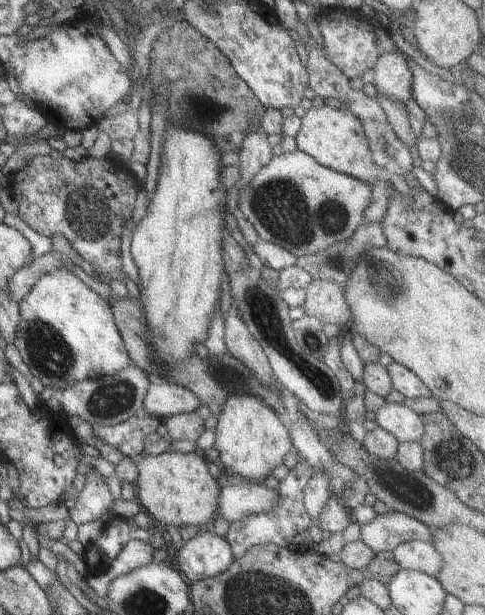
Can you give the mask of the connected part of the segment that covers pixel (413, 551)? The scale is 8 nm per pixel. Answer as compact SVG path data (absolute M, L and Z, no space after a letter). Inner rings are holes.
M412 539L398 544L391 553L400 569L420 571L435 576L440 568L441 556L428 541Z

